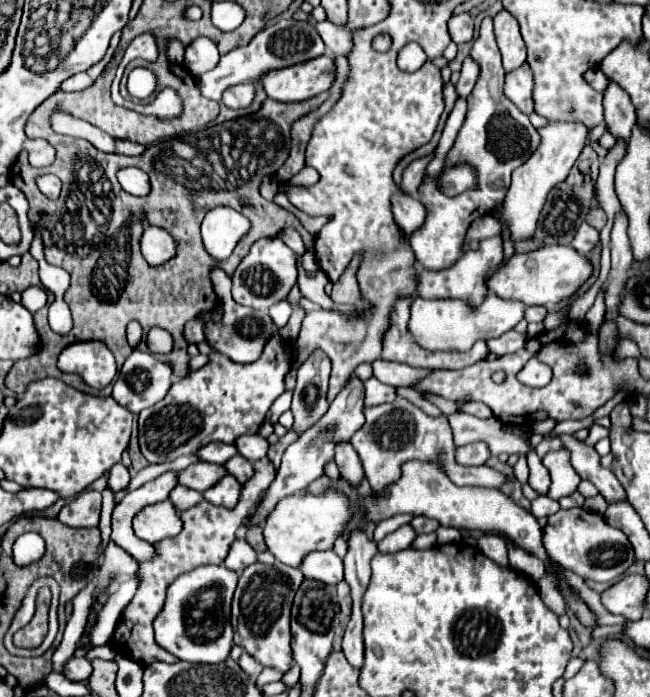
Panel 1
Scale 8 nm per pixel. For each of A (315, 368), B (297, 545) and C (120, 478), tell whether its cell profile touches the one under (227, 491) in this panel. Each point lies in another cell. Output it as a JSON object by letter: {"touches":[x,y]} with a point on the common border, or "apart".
{"A":"apart","B":"apart","C":"apart"}

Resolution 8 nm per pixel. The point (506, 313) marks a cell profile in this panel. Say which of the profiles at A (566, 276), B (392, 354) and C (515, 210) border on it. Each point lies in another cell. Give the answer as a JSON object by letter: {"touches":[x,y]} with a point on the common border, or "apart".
{"A":{"touches":[507,299]},"B":{"touches":[431,350]},"C":"apart"}

